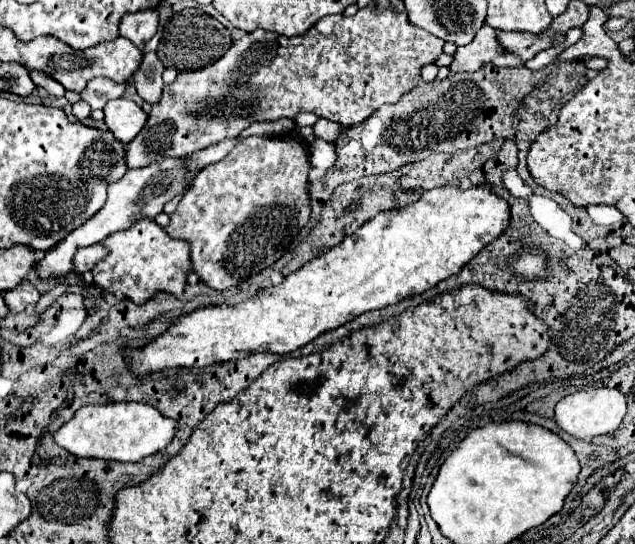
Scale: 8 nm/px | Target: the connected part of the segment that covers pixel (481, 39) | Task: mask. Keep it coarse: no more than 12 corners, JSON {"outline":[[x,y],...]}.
{"outline":[[490,25],[472,43],[456,49],[450,73],[476,71],[490,63],[502,47]]}

